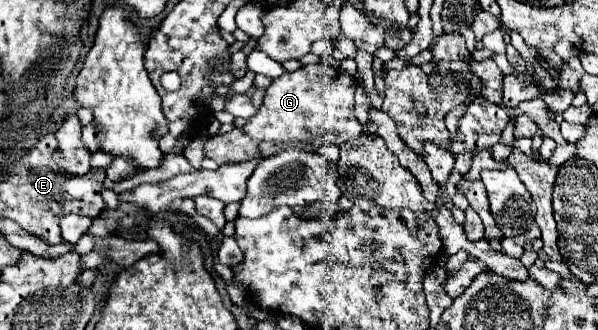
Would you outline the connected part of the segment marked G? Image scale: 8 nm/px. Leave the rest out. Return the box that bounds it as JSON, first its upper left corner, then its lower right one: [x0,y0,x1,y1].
[205,63,363,165]

